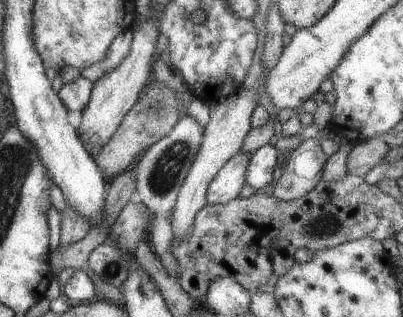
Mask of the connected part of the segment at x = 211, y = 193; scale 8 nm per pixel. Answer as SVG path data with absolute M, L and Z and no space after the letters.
M237 152L218 169L206 189L206 204L224 204L237 197L252 154Z

